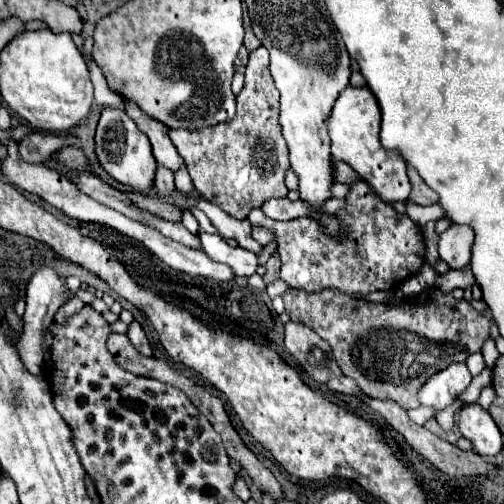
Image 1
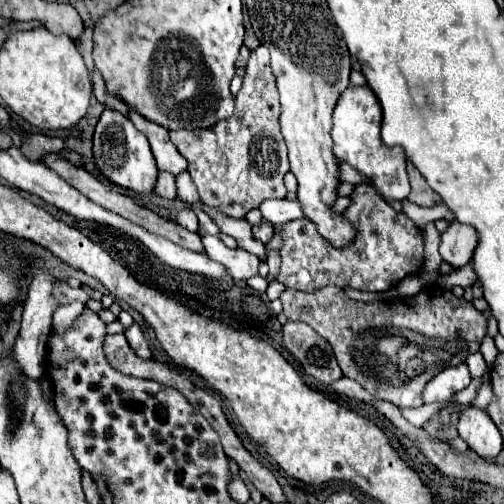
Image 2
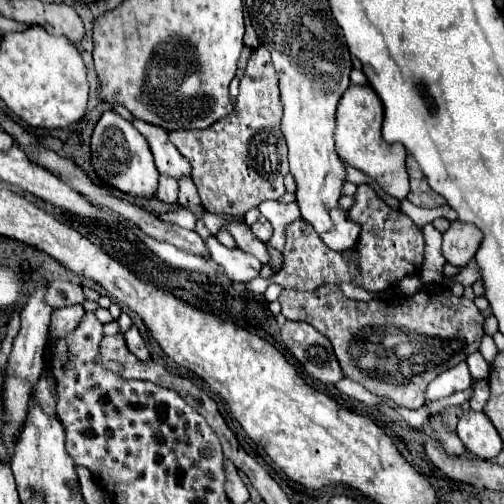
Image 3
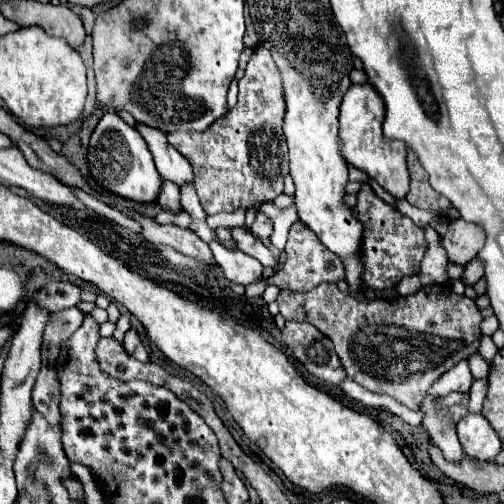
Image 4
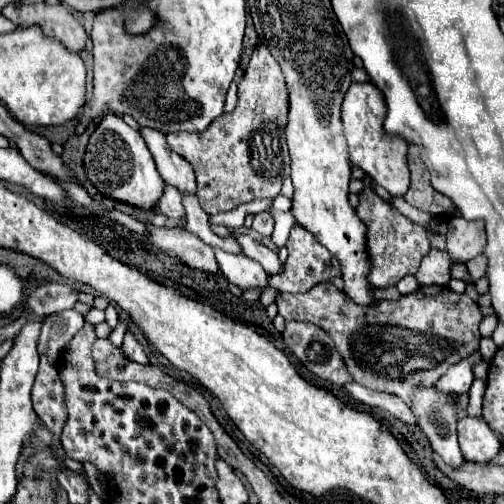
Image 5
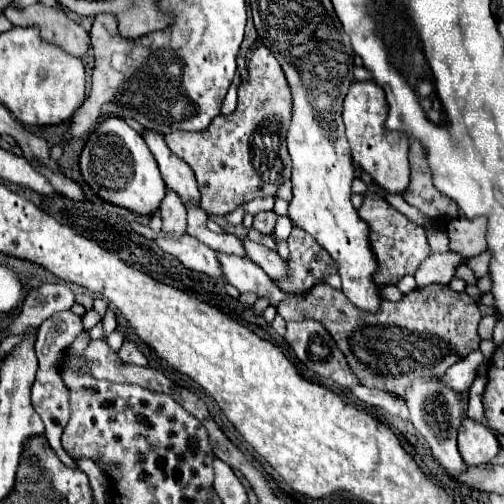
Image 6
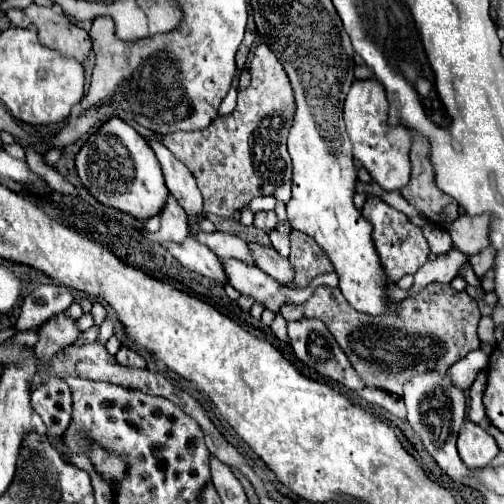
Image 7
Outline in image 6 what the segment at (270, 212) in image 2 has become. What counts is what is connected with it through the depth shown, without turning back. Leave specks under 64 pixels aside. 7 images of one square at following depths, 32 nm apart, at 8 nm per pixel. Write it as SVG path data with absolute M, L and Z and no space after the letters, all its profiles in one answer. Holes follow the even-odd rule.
M277 215L277 221L274 228L274 235L277 240L287 240L292 231L292 222L290 216Z

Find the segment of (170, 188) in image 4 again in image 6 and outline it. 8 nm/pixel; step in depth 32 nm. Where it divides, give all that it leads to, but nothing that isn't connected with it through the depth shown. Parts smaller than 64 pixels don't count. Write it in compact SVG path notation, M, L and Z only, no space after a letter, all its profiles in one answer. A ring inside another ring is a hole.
M168 188L162 204L160 204L160 216L164 220L162 230L172 232L172 234L182 234L186 232L186 208L182 200Z

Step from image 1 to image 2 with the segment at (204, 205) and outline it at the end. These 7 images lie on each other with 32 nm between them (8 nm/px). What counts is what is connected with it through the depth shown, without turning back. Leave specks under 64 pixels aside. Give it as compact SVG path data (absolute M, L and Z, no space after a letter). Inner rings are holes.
M200 202L200 208L216 222L216 226L220 228L220 232L232 236L242 250L248 250L248 252L256 254L258 258L264 258L264 244L260 244L258 240L252 238L250 224L248 224L246 220L232 220L232 218L228 218L228 216L224 216L218 208L208 208L208 206L202 204L202 202Z

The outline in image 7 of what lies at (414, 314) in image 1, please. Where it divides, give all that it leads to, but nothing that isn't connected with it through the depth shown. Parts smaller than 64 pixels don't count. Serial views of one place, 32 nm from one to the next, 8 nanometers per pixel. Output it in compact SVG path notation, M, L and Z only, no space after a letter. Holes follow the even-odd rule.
M428 284L422 292L404 298L400 302L400 312L394 310L392 304L382 316L356 312L344 300L340 288L318 286L304 304L284 304L280 314L286 320L300 320L302 316L322 320L366 386L396 396L402 396L404 384L412 380L412 376L424 372L446 372L456 360L480 348L480 338L476 334L480 322L478 304L466 292L452 290L450 284Z

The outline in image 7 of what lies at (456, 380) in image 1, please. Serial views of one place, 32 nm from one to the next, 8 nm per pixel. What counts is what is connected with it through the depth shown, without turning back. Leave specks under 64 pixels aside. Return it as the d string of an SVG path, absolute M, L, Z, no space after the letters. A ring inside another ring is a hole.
M478 348L474 352L470 352L466 358L458 360L452 368L448 368L448 378L452 380L452 384L456 388L468 390L472 386L472 382L476 380L478 372L486 366L488 366L488 356Z

